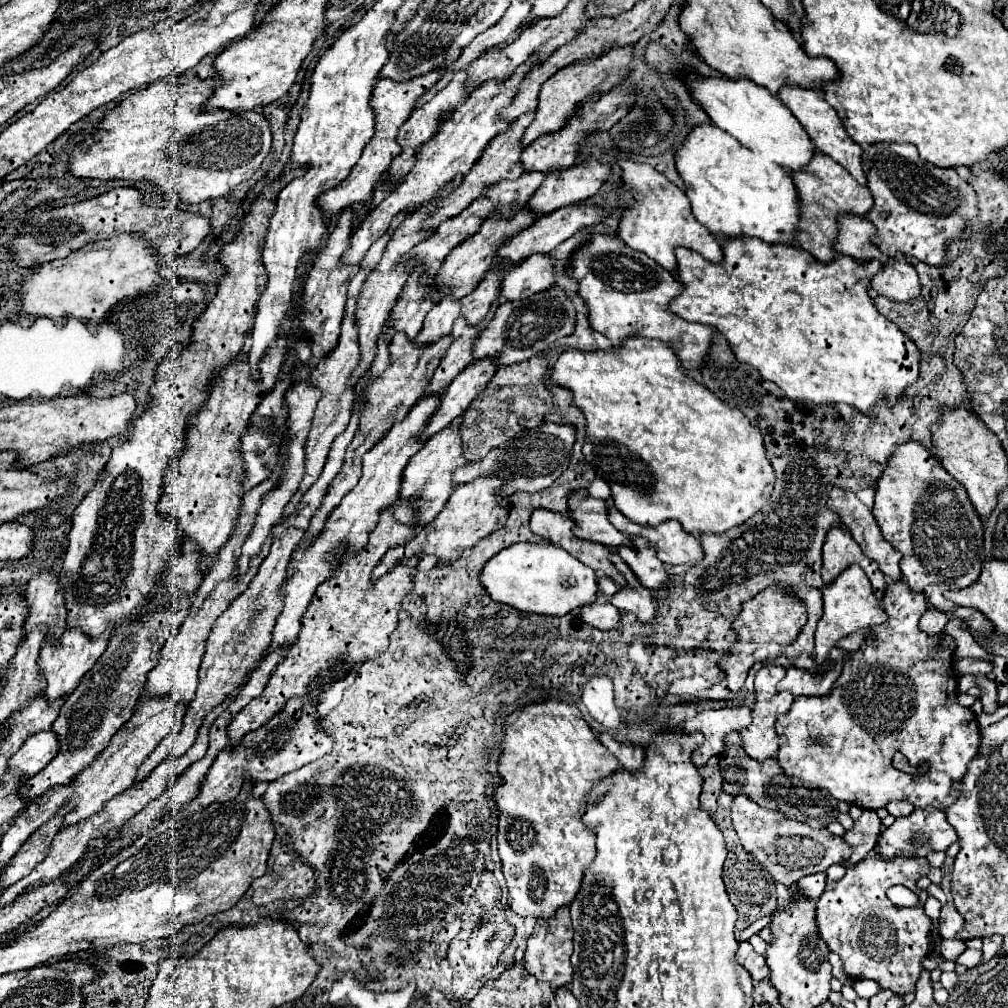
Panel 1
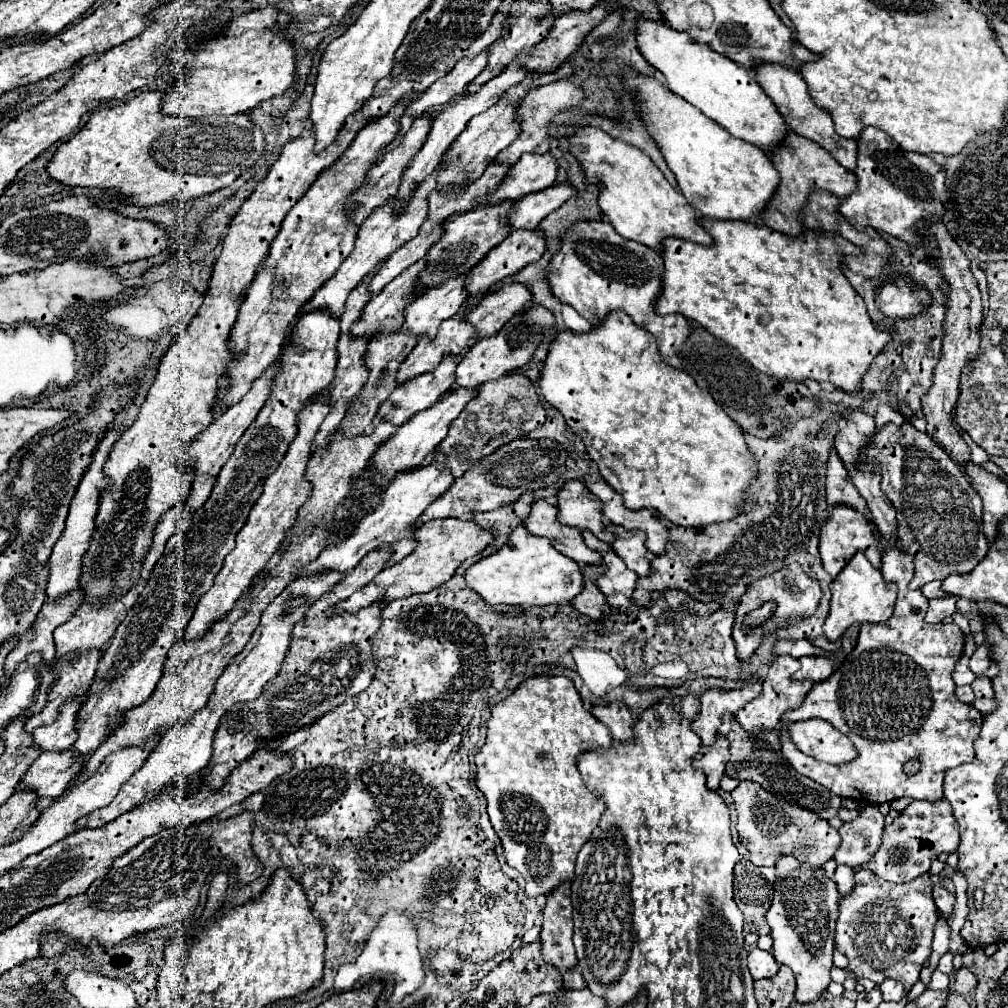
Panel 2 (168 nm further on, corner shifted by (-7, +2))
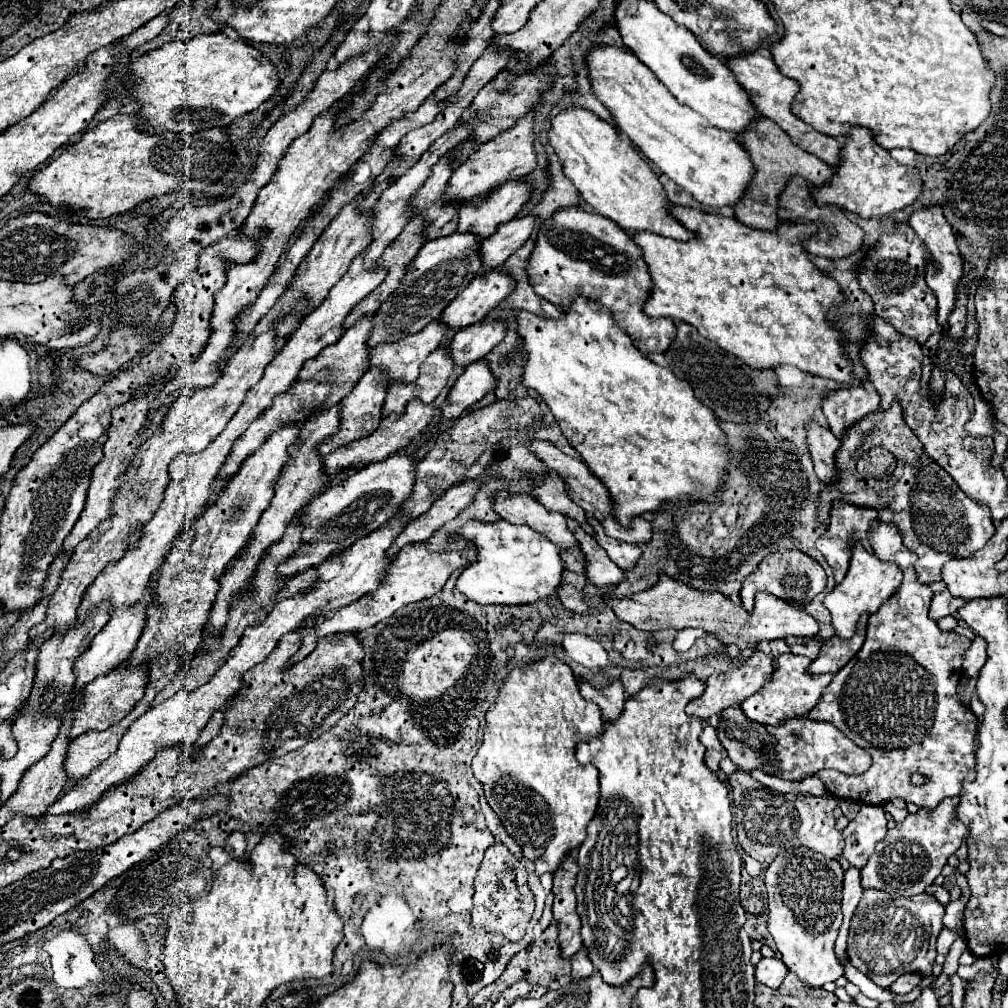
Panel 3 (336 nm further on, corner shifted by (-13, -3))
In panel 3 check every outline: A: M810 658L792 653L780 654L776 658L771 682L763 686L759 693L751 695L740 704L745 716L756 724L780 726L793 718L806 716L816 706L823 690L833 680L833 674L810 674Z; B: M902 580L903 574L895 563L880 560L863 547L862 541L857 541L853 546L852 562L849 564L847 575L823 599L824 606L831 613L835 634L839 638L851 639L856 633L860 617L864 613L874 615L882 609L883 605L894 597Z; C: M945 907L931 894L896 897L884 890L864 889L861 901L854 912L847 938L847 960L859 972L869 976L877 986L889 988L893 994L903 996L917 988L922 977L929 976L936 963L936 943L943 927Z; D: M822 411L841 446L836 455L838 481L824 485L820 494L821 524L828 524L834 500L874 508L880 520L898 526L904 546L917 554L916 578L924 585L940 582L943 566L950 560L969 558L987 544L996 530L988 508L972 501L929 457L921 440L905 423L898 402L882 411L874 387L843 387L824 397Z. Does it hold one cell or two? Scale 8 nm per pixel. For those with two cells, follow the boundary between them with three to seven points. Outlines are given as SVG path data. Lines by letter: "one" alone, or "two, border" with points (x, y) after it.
A: one
B: one
C: two, border (921, 977), (916, 972), (902, 973), (888, 987)
D: two, border (880, 410), (876, 409), (859, 419), (842, 436), (842, 439)

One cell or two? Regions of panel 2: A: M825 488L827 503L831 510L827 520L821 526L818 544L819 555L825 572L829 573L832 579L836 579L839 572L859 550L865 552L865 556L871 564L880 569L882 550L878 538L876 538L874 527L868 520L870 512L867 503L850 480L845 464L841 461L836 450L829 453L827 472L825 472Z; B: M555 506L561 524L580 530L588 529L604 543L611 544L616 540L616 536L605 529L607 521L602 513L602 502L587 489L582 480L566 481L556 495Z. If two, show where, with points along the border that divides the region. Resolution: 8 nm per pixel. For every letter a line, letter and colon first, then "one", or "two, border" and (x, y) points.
A: two, border (831, 508), (835, 504), (847, 504), (859, 511), (867, 519)
B: one

